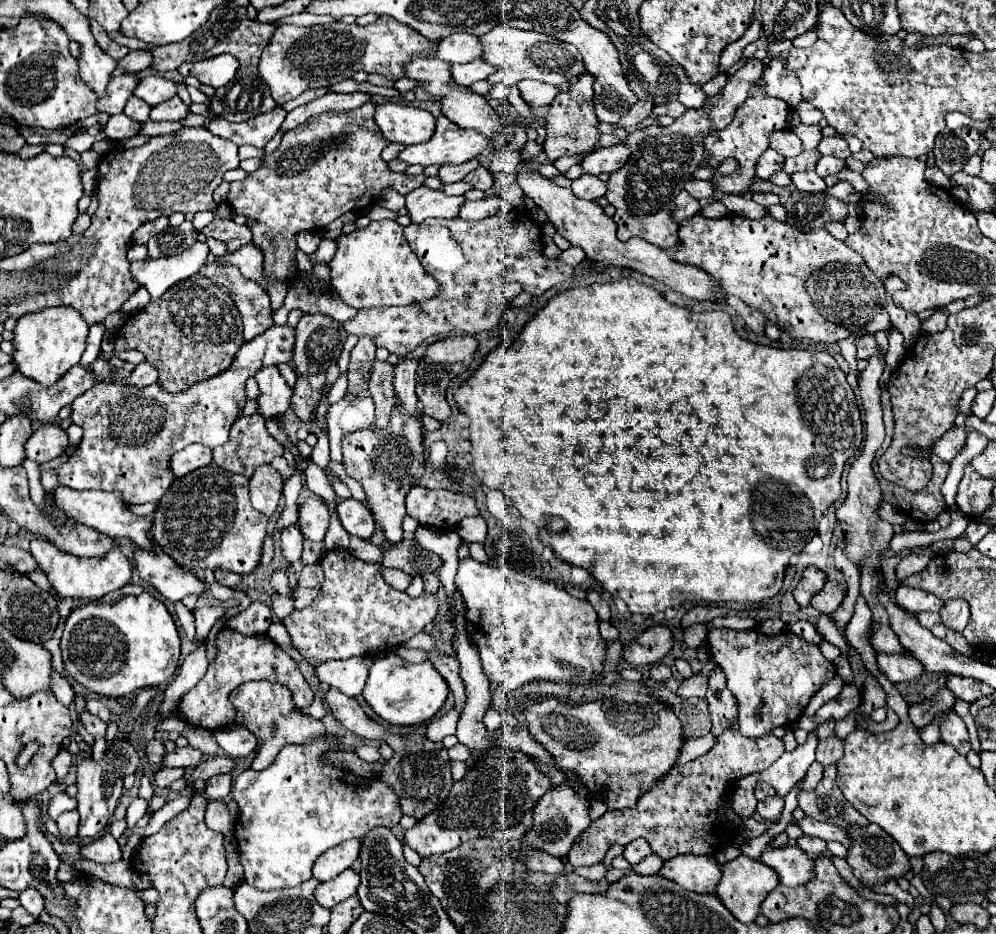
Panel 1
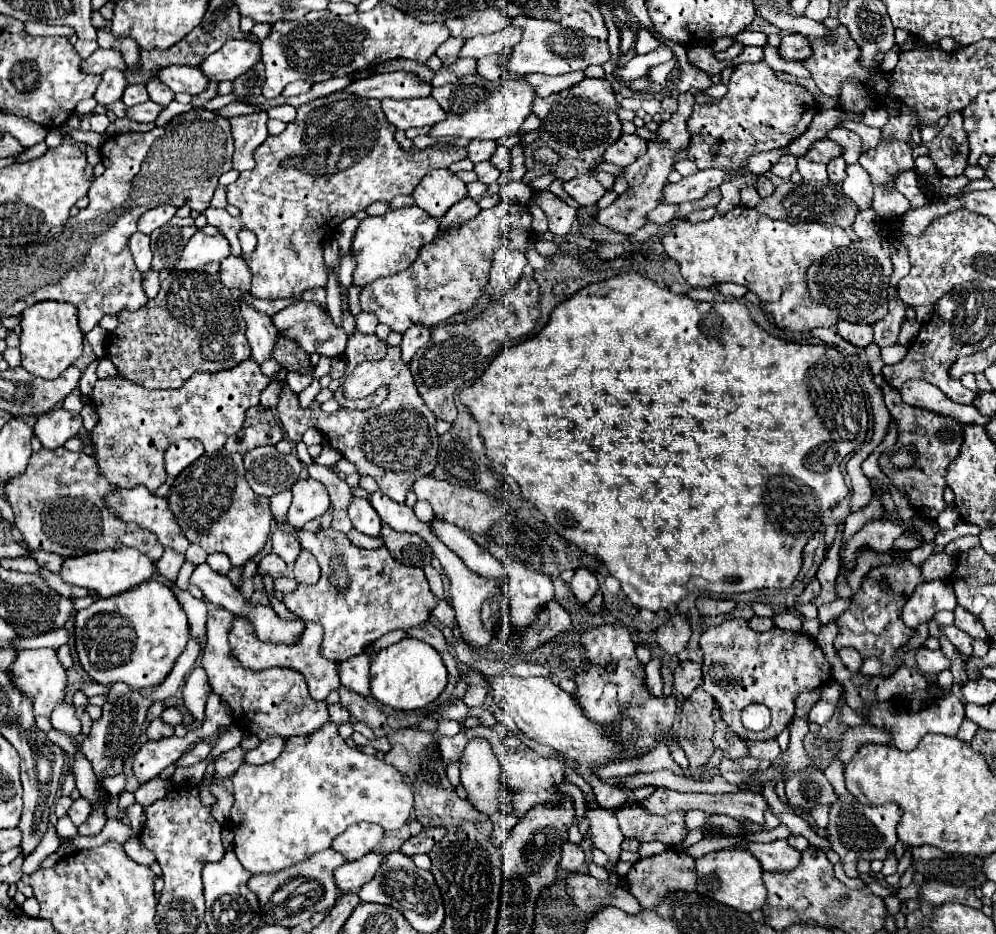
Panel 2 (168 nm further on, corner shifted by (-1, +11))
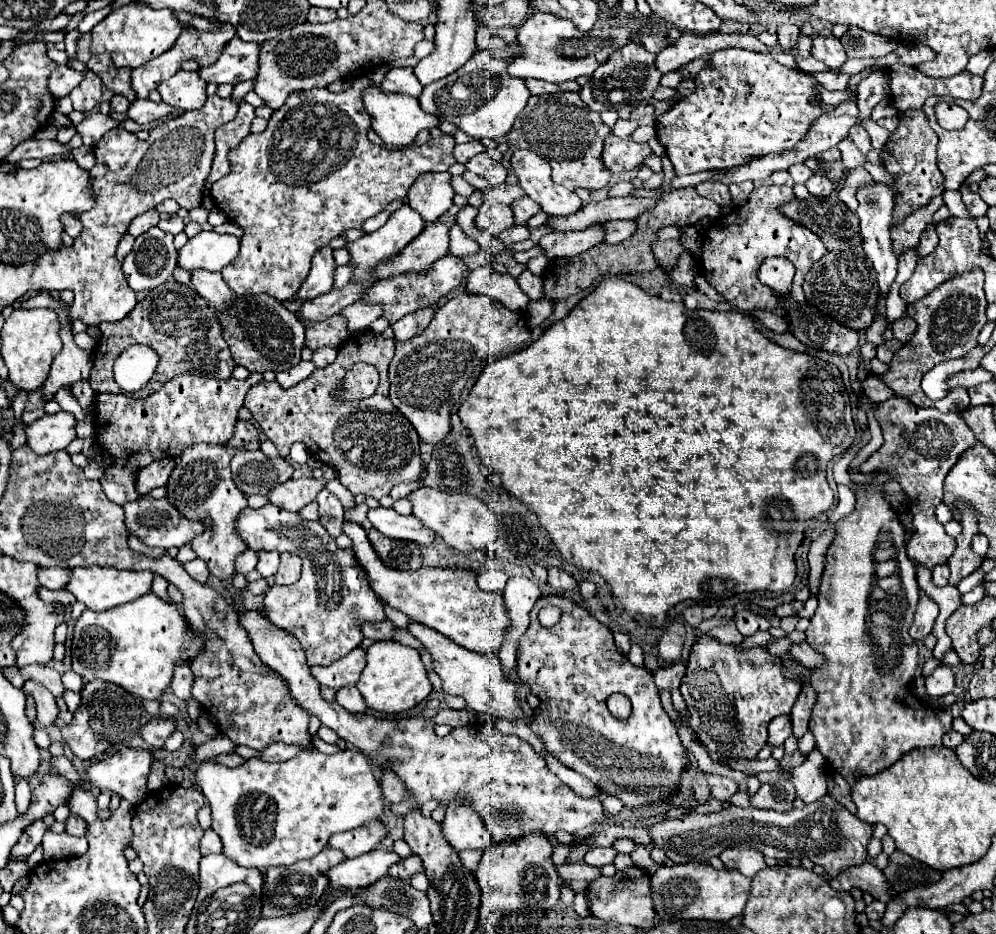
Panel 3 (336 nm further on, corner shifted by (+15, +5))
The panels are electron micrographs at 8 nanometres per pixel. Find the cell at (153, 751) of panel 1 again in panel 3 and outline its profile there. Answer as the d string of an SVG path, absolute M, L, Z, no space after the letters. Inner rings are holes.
M156 716L152 718L146 726L140 728L140 736L154 748L162 748L164 746L164 740L174 732L176 724L174 724L174 718L162 718L162 716Z

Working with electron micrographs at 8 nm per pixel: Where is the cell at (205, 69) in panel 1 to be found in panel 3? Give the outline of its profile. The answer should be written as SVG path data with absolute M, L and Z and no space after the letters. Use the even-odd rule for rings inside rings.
M234 36L224 46L218 60L210 66L200 68L198 74L204 82L238 84L242 80L252 80L256 76L256 64L258 64L258 44L244 42L238 36Z

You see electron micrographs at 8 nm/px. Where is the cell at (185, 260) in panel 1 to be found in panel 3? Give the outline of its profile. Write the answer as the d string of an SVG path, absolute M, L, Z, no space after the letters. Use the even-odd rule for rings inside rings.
M214 230L200 232L178 250L178 266L184 270L210 270L220 272L230 264L240 250L236 236L218 234Z

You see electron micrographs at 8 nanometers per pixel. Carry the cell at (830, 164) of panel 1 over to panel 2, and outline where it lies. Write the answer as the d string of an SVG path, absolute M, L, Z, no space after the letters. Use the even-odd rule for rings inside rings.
M834 158L828 164L828 178L830 178L830 182L836 182L836 184L844 182L844 178L846 178L846 162L842 158Z

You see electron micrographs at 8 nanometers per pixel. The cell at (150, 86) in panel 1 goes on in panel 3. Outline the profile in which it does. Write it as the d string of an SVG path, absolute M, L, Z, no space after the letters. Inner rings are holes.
M178 70L174 76L170 76L158 86L158 92L166 104L182 108L186 112L204 106L206 82L200 80L198 72Z

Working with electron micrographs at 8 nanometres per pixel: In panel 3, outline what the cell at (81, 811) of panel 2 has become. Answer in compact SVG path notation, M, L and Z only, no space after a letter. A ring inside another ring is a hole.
M70 814L68 820L66 820L66 832L72 834L72 836L84 836L84 832L86 832L84 820L76 814Z

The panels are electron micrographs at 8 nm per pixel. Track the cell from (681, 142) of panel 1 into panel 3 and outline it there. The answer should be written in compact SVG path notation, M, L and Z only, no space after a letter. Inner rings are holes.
M596 222L586 230L572 232L550 232L546 234L538 246L544 250L548 258L570 258L580 252L586 252L604 242L604 224Z

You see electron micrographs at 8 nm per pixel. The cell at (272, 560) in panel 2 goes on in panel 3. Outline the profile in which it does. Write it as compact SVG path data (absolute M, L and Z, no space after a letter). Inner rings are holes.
M246 550L244 554L240 554L236 558L236 572L238 574L248 574L248 572L252 572L256 568L256 564L258 564L256 552L254 550Z

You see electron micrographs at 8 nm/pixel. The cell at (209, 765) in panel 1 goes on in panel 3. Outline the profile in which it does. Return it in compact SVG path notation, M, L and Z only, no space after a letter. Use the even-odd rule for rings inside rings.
M276 742L276 744L270 744L270 746L262 748L258 758L266 760L266 762L282 762L282 760L292 758L298 750L300 750L300 748L296 748L296 746L292 746L292 744L282 744L282 742Z

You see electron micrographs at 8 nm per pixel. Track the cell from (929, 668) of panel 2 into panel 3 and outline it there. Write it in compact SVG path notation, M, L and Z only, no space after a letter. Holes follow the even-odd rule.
M940 664L930 676L924 676L924 680L930 696L946 696L954 688L954 672L944 664Z

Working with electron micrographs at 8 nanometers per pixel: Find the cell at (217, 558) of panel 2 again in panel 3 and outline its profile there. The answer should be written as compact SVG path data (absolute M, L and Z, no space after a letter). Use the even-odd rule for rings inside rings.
M196 558L196 560L192 560L192 562L186 562L186 564L184 564L184 570L186 570L196 582L200 582L200 584L206 584L206 580L208 580L208 576L210 576L210 570L208 570L206 562L200 560L200 558Z

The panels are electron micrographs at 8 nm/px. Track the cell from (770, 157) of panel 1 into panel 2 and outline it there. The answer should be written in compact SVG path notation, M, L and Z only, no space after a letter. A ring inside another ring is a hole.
M782 156L780 162L772 168L772 172L780 178L788 178L792 172L796 172L796 158L794 156Z

